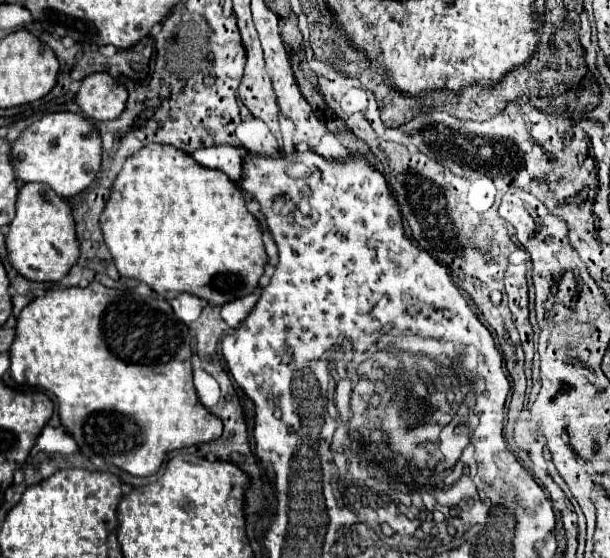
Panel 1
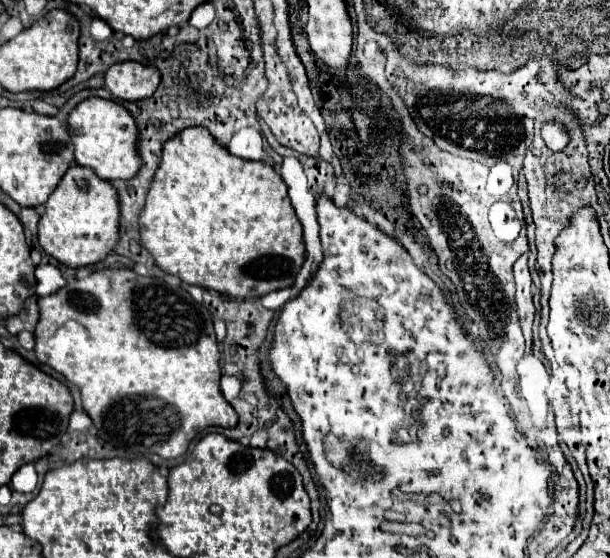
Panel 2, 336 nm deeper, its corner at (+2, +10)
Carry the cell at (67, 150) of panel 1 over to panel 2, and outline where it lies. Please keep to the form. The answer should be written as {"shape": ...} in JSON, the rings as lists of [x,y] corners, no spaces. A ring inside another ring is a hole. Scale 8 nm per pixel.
{"shape":[[[86,98],[68,114],[66,126],[72,136],[74,162],[78,166],[92,168],[102,180],[132,178],[136,174],[140,166],[140,160],[136,160],[136,124],[122,104],[104,98]]]}

